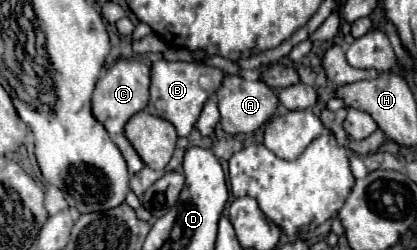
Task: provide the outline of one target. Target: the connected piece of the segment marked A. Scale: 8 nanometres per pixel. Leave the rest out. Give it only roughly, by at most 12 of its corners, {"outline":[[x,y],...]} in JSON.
{"outline":[[226,76],[218,94],[226,134],[256,132],[278,110],[262,80]]}

